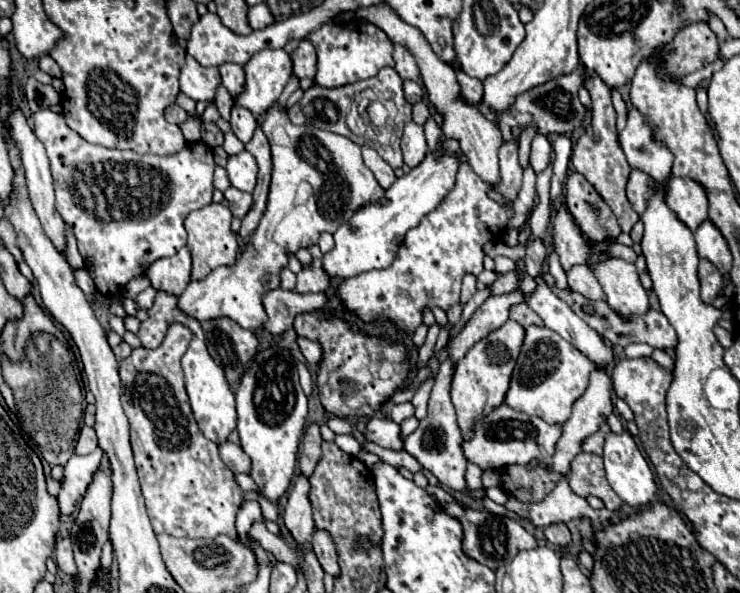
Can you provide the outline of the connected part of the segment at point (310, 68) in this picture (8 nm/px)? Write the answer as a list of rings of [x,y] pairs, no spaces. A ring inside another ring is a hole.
[[[302,40],[300,46],[292,52],[294,74],[298,78],[314,78],[316,74],[316,50],[308,40]]]

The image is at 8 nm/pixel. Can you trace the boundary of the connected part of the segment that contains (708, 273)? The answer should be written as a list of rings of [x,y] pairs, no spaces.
[[[700,260],[698,276],[700,276],[700,284],[702,284],[702,302],[712,304],[714,298],[722,290],[722,280],[724,278],[722,278],[718,268],[710,260]]]

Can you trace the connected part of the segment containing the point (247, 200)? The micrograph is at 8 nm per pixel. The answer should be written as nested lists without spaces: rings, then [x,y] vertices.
[[[230,186],[230,188],[224,192],[224,198],[228,200],[232,214],[238,216],[238,218],[244,218],[244,216],[248,214],[250,206],[252,206],[252,194],[242,192],[242,190],[234,188],[234,186]]]

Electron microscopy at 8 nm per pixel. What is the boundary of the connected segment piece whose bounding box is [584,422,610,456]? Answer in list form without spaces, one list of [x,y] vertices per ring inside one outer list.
[[[604,422],[596,434],[592,434],[590,438],[584,440],[584,452],[590,452],[590,454],[598,454],[598,456],[602,456],[604,438],[606,438],[608,432],[610,432],[610,426]]]

